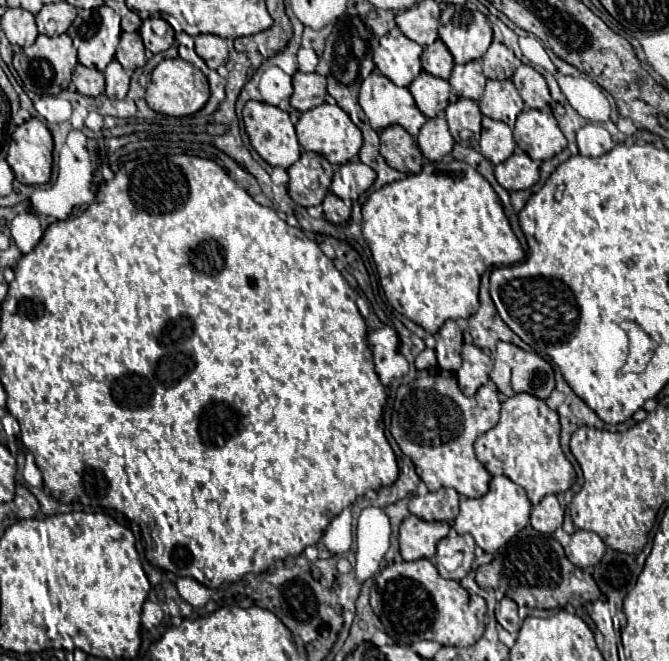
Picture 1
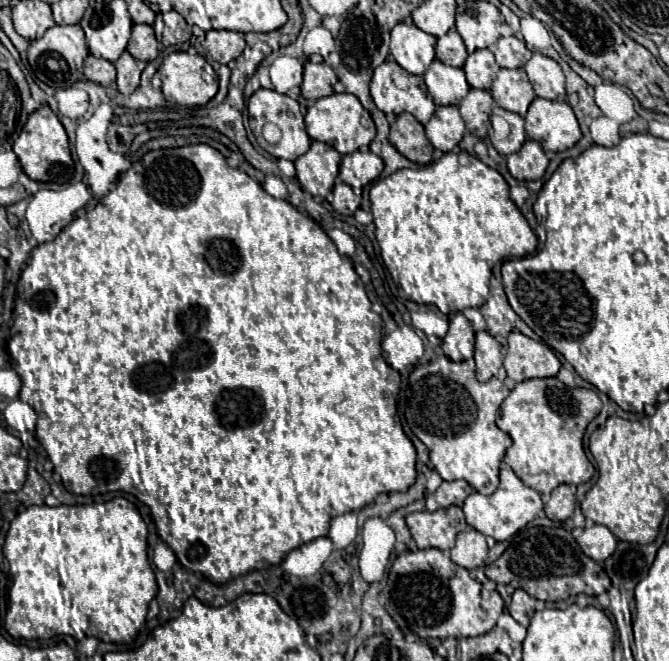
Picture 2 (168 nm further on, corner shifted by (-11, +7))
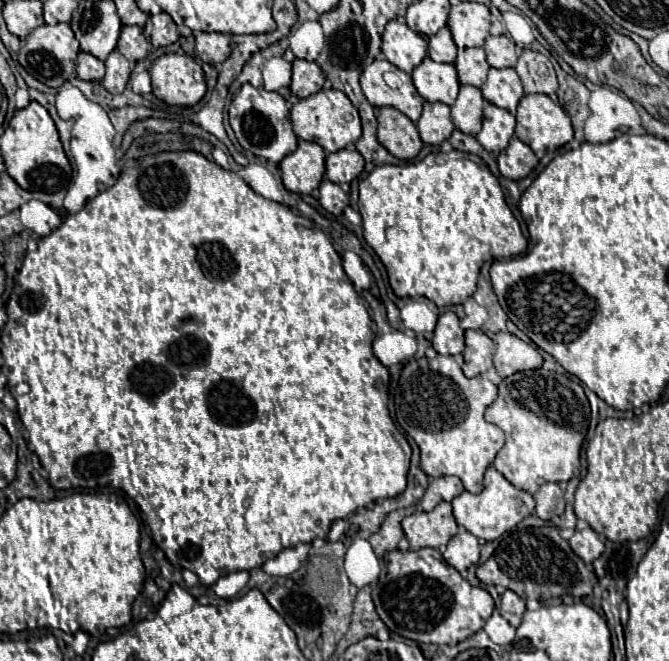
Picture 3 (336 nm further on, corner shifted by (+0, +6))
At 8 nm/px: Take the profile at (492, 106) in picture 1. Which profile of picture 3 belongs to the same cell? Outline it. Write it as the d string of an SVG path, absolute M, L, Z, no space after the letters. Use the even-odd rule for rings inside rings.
M489 69L489 77L483 83L481 93L489 103L511 113L515 113L521 97L525 95L515 69Z

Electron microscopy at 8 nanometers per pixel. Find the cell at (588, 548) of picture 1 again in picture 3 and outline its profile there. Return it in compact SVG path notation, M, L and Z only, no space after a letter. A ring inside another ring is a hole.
M587 527L587 529L583 529L583 531L575 531L575 535L569 539L569 545L571 545L571 549L573 549L587 565L593 563L593 561L603 553L603 549L605 549L603 539L601 539L591 527Z

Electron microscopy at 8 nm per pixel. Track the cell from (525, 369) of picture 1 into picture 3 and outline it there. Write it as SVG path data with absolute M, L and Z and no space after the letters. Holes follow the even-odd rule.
M497 333L495 337L495 369L501 377L517 371L539 369L543 357L533 343L525 343L511 333Z

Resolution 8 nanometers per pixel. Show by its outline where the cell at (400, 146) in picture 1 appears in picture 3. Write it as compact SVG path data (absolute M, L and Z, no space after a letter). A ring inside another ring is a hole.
M381 107L377 121L379 121L377 129L379 143L389 153L393 153L397 159L403 161L417 157L417 153L423 147L423 141L419 137L417 127L401 111L393 107Z

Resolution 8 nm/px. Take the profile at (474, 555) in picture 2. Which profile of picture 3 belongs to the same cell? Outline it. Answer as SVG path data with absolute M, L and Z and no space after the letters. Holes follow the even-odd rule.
M459 529L457 535L451 537L443 551L443 559L455 567L459 573L461 569L469 569L469 565L479 561L479 543L477 537L465 529Z

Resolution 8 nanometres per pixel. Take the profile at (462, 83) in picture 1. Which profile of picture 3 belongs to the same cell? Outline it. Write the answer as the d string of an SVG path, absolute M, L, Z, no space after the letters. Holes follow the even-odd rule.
M481 47L463 49L457 55L455 67L459 73L461 85L475 85L475 87L481 87L485 83L487 71L489 71L489 63L487 63L485 51Z

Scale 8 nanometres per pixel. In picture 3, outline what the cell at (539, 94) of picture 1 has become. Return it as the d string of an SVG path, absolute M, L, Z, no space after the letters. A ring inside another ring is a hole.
M525 49L519 55L515 71L519 73L525 93L553 95L557 91L557 75L553 63L543 53Z

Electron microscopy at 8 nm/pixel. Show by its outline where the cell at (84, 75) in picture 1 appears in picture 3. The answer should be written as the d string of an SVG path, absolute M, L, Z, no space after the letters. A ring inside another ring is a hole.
M81 51L77 55L77 61L75 61L75 69L77 69L77 75L83 79L83 81L101 81L103 75L105 75L105 63L99 61L97 57Z

